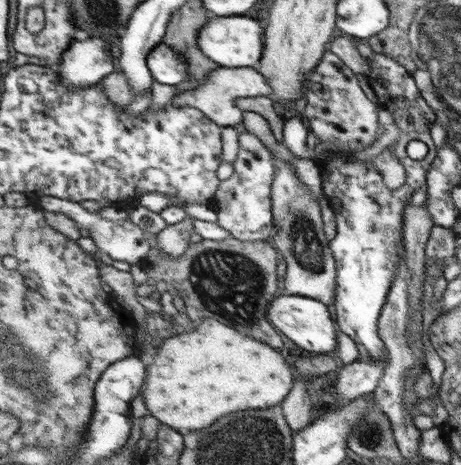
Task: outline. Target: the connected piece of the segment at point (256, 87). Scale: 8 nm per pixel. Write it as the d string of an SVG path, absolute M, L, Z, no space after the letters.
M221 67L213 71L206 78L206 83L198 90L185 90L171 99L171 105L190 105L203 110L212 120L221 127L237 126L244 122L244 111L236 105L236 98L254 98L254 96L267 96L273 98L274 87L269 83L269 78L260 73L258 67L227 68Z

